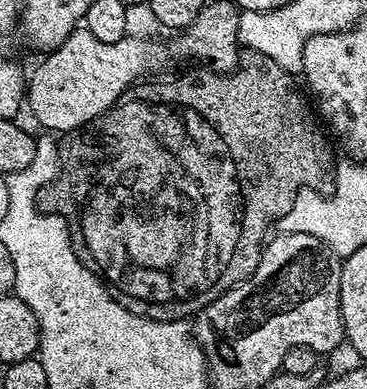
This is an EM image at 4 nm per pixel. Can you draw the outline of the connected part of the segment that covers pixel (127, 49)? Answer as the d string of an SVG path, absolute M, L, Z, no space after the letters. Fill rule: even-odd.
M77 27L57 49L47 54L49 57L37 67L26 81L26 109L44 129L53 129L56 135L63 135L90 123L102 115L119 99L127 89L141 79L147 78L151 69L160 69L164 63L164 49L156 41L129 35L118 43L102 43L90 35L90 31Z

